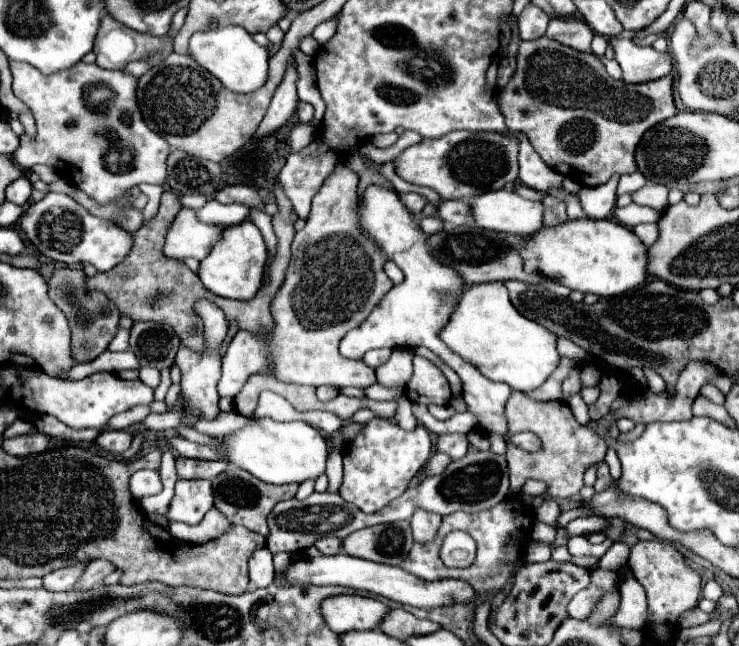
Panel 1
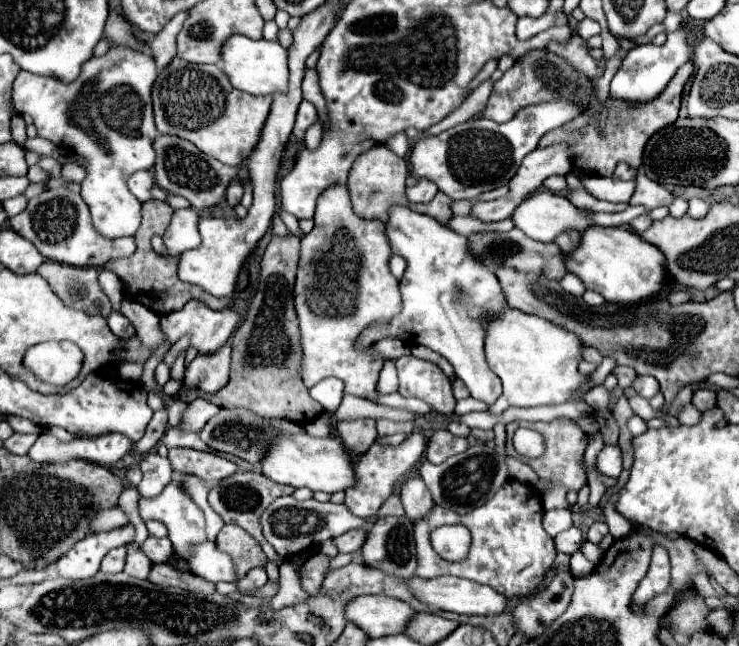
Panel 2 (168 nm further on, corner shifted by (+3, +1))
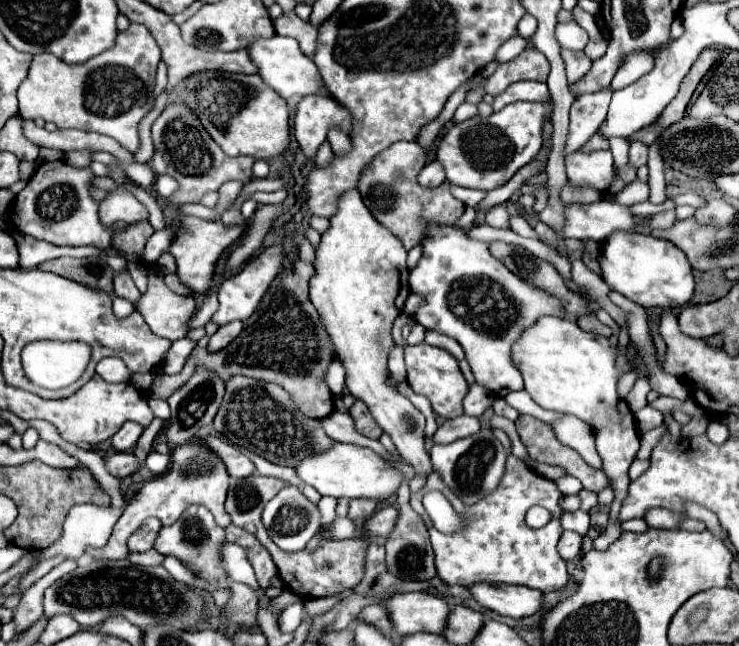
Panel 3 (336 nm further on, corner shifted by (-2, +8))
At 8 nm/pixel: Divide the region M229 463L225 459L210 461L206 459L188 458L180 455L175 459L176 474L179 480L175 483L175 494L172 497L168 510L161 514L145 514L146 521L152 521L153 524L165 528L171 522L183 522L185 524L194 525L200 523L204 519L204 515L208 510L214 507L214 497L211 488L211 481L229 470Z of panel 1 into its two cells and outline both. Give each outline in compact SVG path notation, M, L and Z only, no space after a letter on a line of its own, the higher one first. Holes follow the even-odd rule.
M180 455L175 459L176 474L179 479L204 479L212 481L216 476L219 476L219 474L227 472L229 467L229 463L227 463L224 458L210 461Z
M179 479L175 483L175 494L168 510L161 514L145 514L145 519L162 528L171 522L194 525L200 523L212 507L214 497L211 481Z

